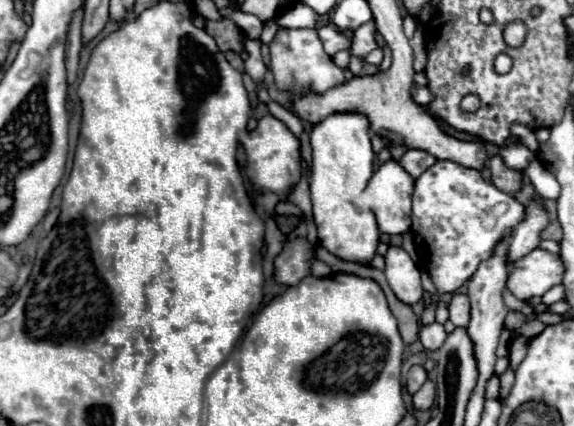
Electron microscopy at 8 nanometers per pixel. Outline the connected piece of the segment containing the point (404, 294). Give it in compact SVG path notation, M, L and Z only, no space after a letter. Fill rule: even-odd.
M389 247L385 253L385 277L397 299L407 305L421 301L421 275L403 247Z

